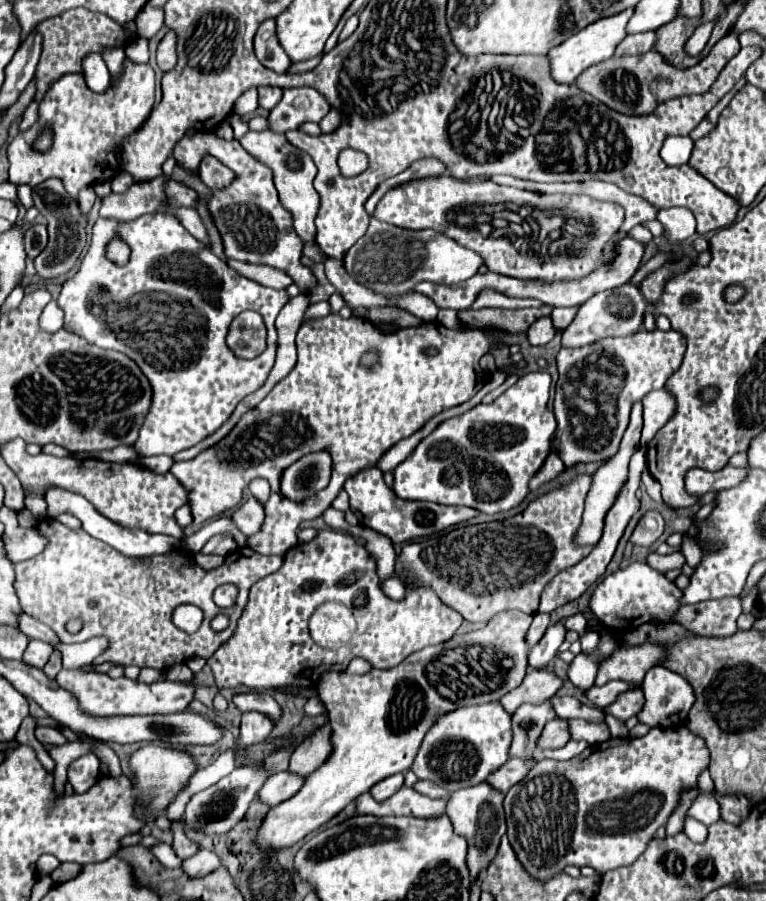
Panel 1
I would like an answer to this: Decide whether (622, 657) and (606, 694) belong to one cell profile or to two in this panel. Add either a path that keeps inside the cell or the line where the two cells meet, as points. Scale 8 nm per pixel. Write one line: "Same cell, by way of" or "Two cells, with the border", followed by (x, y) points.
Two cells, with the border (594, 686), (605, 685), (608, 681), (611, 680), (629, 681), (640, 685)

